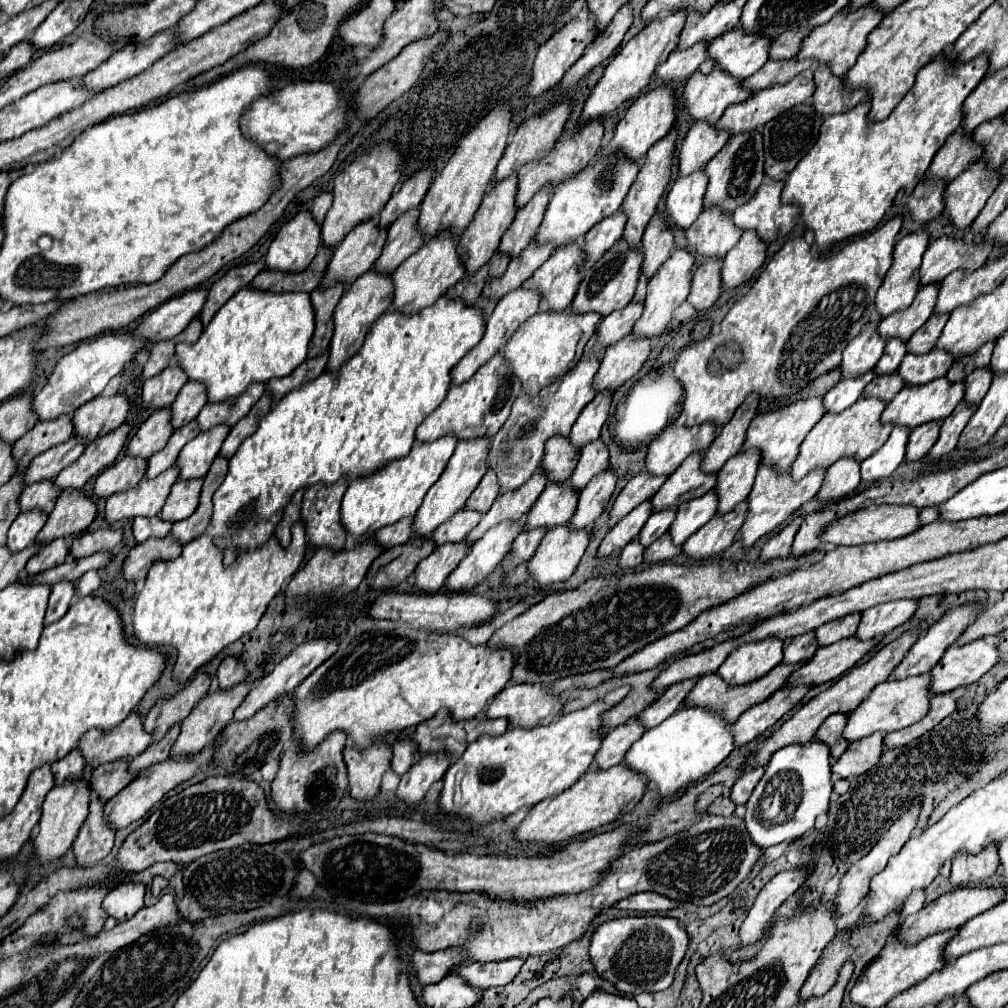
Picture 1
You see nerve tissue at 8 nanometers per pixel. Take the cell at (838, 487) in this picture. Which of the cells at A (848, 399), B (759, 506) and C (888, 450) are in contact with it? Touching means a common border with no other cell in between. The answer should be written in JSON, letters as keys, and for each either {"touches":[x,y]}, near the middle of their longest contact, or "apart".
{"A":"apart","B":{"touches":[821,484]},"C":{"touches":[860,475]}}

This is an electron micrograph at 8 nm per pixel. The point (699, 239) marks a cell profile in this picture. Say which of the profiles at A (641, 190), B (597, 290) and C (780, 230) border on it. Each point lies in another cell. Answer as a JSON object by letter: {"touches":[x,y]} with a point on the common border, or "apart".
{"A":"apart","B":"apart","C":{"touches":[735,225]}}

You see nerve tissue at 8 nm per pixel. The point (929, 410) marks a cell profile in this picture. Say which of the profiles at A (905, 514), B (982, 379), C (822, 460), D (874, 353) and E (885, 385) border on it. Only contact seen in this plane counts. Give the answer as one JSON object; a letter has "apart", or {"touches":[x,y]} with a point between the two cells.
{"A":"apart","B":{"touches":[963,389]},"C":{"touches":[880,417]},"D":"apart","E":{"touches":[895,394]}}

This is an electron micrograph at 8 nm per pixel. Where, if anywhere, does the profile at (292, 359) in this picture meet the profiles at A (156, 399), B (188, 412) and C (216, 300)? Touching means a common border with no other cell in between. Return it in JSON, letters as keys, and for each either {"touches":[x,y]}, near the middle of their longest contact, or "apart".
{"A":{"touches":[181,369]},"B":{"touches":[202,386]},"C":{"touches":[224,303]}}

